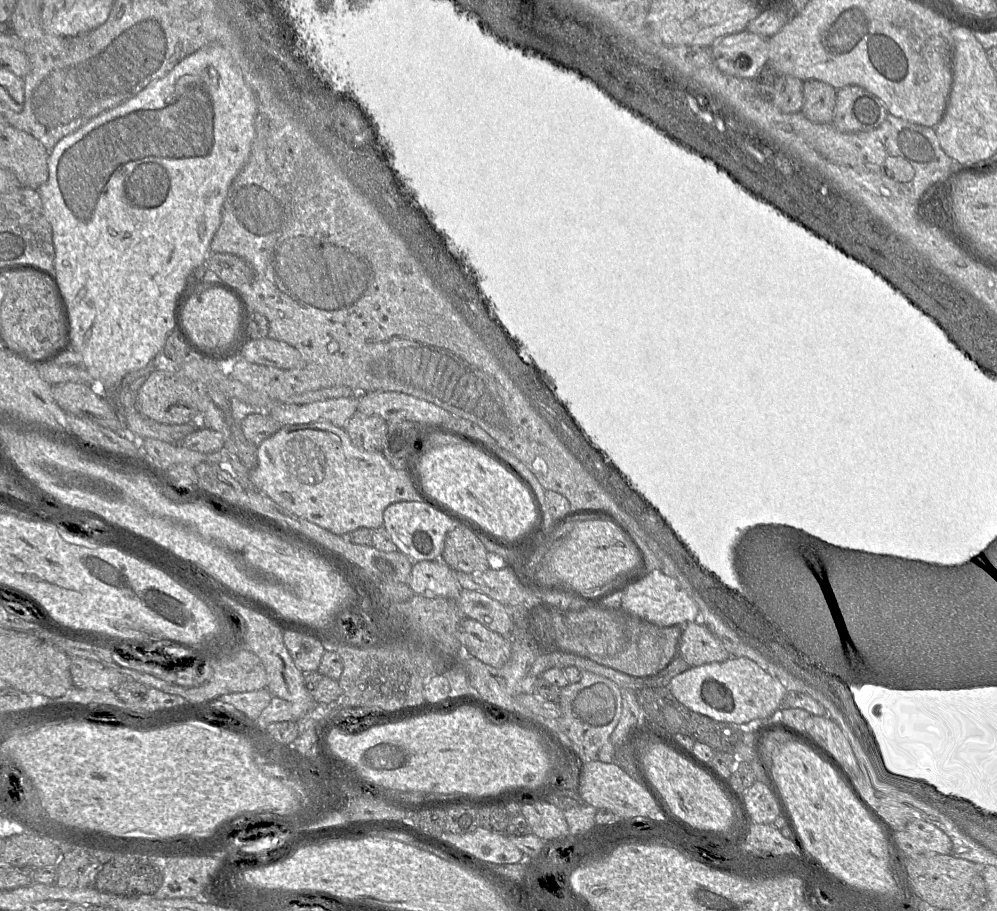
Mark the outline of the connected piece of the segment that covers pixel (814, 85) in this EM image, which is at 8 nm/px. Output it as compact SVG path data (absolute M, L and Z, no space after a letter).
M804 81L803 107L800 110L809 120L830 123L834 117L837 89L819 81Z

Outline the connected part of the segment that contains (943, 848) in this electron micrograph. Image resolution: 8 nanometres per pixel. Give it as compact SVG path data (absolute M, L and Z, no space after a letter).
M912 820L898 830L890 830L892 842L903 856L923 854L951 854L948 835L924 820Z

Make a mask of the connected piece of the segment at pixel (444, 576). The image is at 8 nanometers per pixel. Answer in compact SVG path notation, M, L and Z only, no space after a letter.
M441 558L435 560L422 560L414 562L408 579L408 585L415 594L422 595L427 598L457 598L461 587L455 578L455 571L452 570Z

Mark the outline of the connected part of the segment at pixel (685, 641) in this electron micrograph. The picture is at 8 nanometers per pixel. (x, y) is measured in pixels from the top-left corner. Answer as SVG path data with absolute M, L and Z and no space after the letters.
M698 620L682 627L678 655L690 667L723 662L730 657L721 641Z

